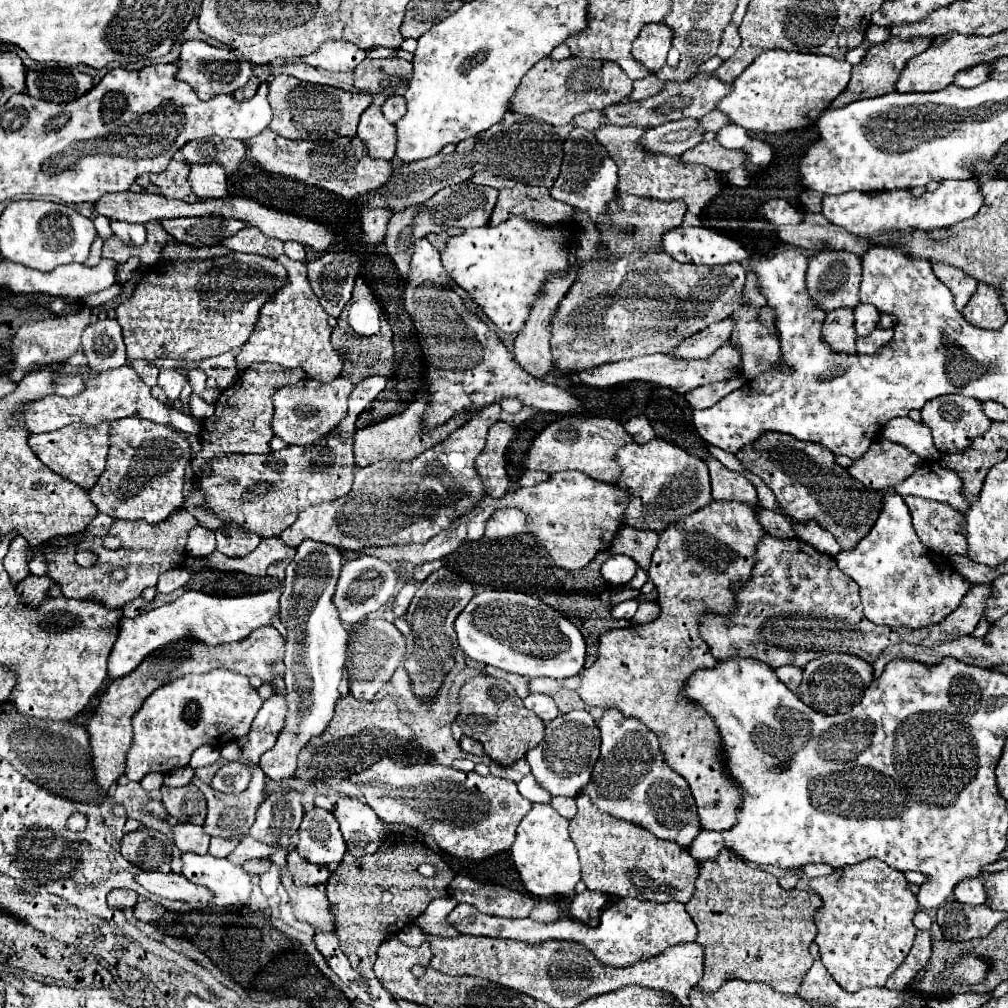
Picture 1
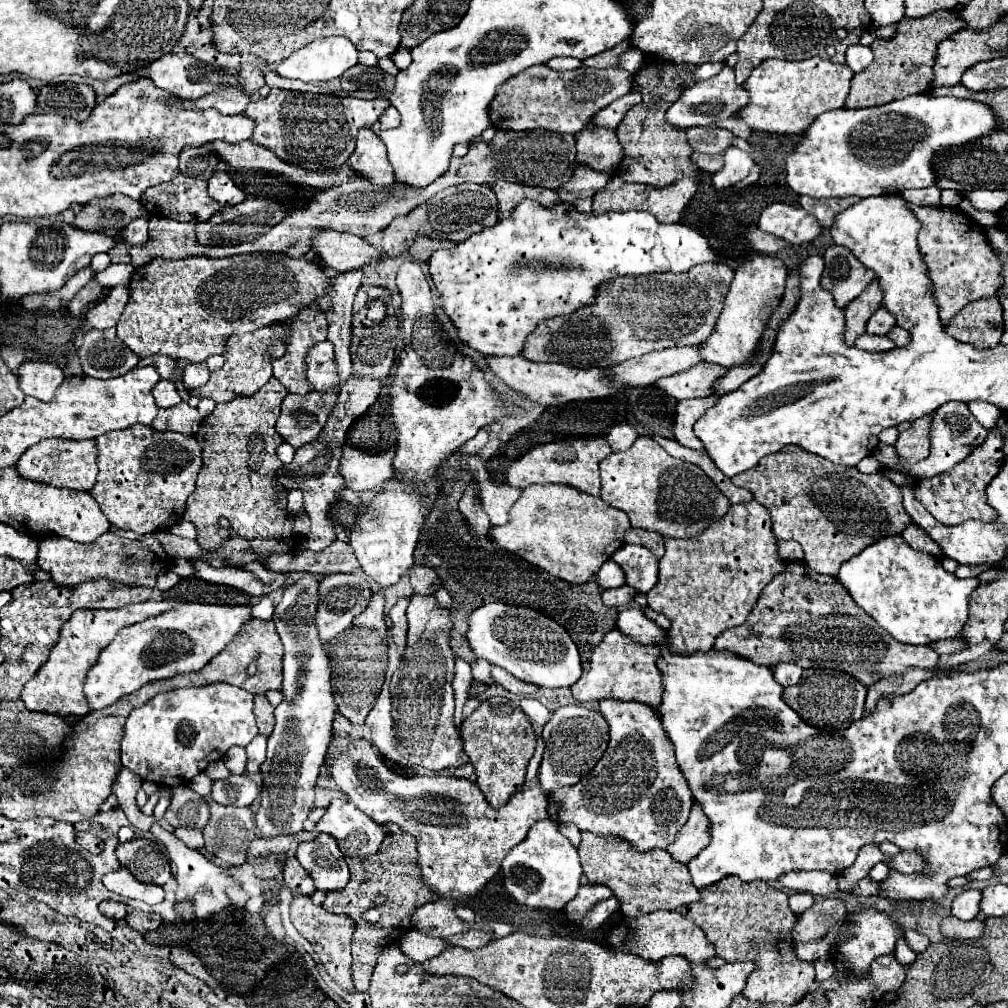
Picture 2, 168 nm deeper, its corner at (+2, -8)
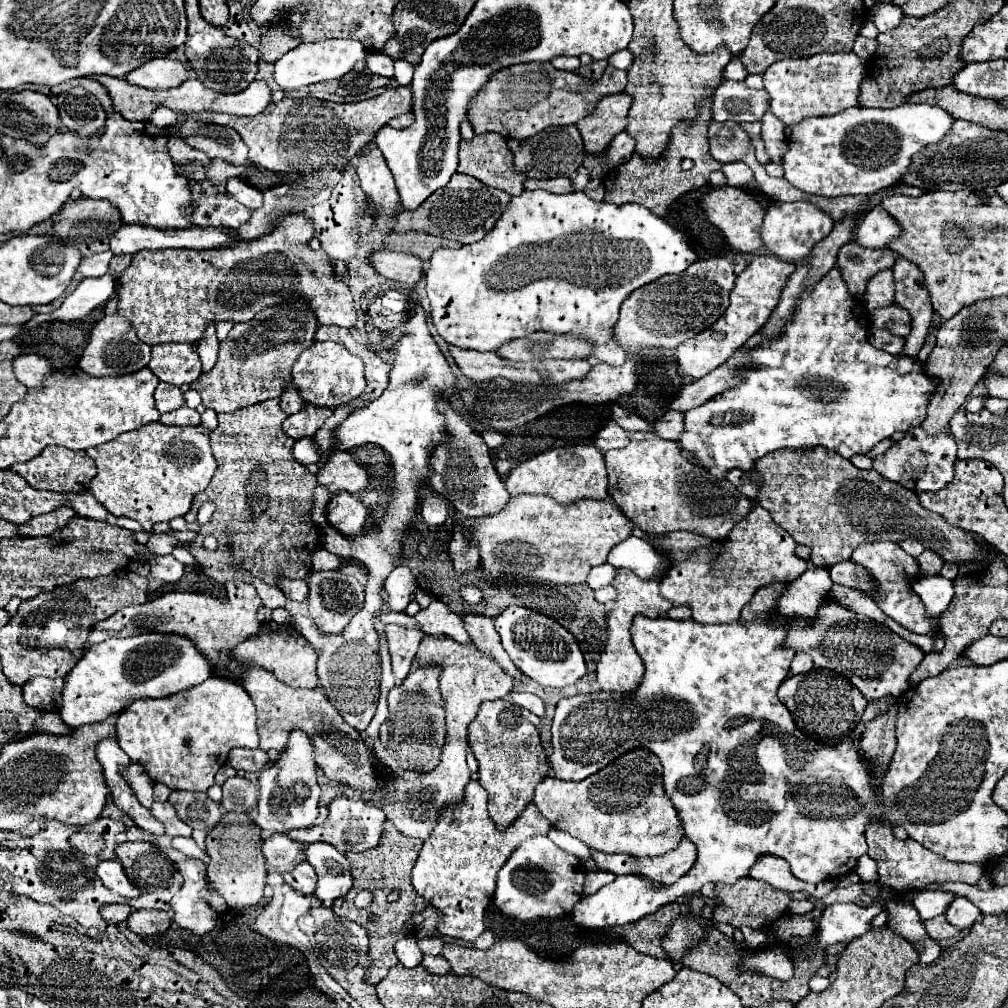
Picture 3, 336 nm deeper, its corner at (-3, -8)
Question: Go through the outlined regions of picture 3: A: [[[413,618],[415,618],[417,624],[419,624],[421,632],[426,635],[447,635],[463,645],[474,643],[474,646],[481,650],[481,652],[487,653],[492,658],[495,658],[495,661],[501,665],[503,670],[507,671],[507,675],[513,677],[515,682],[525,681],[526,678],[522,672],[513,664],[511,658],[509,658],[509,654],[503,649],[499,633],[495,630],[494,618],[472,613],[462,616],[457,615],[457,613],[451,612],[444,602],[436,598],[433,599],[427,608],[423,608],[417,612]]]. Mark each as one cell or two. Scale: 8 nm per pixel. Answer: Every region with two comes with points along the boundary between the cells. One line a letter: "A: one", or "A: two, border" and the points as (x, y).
A: two, border (461, 616), (460, 619), (464, 630), (472, 642)

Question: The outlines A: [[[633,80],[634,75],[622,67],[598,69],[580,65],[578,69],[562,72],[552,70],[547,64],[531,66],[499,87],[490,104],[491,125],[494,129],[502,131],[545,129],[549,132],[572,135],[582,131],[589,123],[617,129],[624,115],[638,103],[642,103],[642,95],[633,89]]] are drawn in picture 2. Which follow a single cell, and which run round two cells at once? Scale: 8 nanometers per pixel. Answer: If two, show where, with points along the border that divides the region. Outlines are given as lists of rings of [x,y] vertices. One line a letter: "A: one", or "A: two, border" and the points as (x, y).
A: two, border (632, 89), (602, 107), (591, 118), (591, 122)

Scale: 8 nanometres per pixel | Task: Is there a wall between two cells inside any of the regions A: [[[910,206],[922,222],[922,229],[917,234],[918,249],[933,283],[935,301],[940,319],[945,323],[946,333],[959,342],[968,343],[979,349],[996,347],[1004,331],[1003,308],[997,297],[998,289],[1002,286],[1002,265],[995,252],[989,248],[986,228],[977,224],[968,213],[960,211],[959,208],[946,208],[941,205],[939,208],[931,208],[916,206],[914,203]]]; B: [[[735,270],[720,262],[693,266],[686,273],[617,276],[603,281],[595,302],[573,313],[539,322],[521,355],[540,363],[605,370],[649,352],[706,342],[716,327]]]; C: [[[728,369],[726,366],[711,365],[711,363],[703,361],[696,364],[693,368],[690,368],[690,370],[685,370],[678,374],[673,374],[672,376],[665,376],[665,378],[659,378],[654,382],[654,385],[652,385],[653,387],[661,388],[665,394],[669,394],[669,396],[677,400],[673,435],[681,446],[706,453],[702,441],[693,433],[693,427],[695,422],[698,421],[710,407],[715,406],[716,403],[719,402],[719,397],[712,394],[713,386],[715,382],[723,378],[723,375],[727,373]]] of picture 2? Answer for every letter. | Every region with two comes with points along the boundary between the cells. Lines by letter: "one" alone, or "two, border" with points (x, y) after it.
A: two, border (996, 295), (970, 301), (945, 323)
B: one
C: two, border (711, 395), (679, 399), (677, 401)

